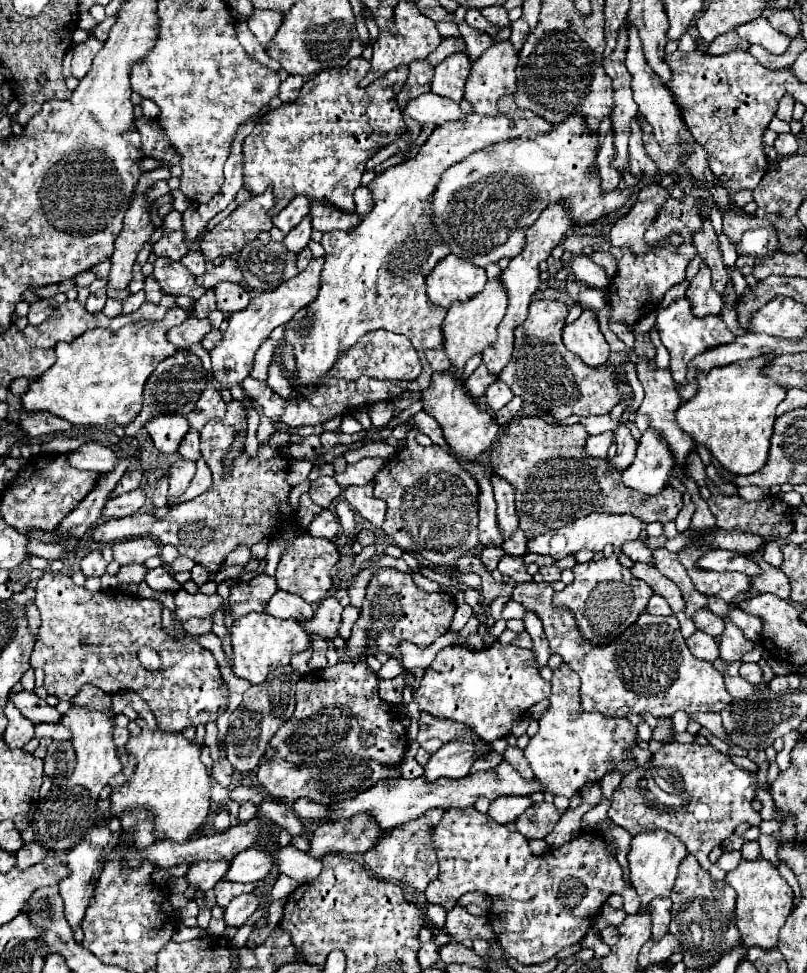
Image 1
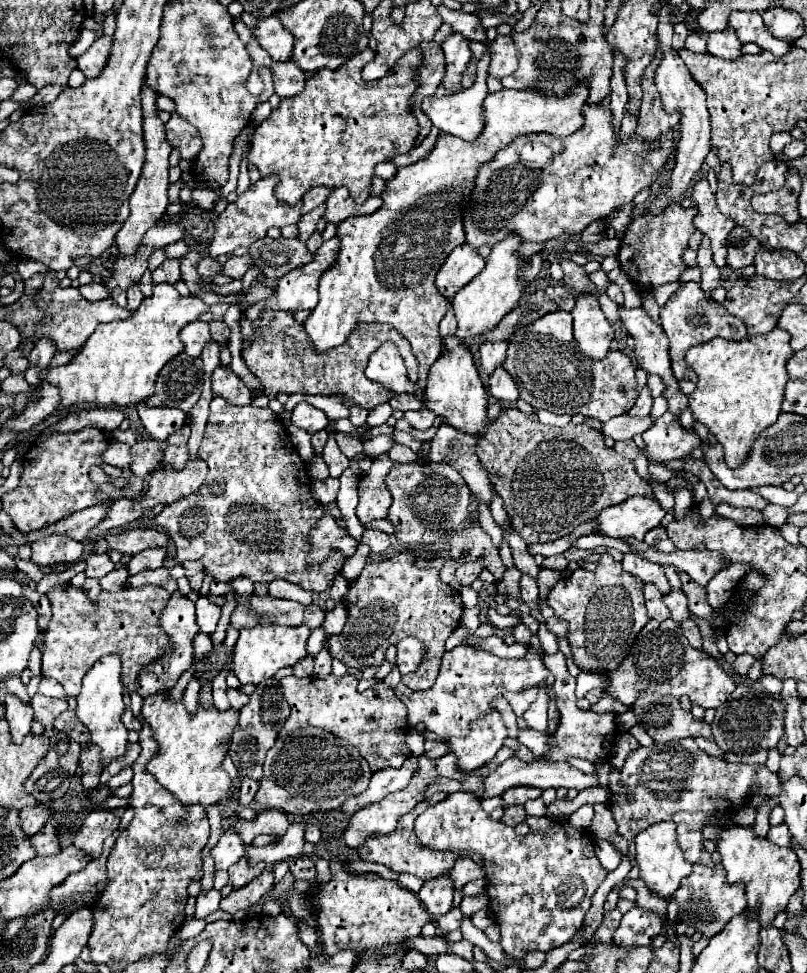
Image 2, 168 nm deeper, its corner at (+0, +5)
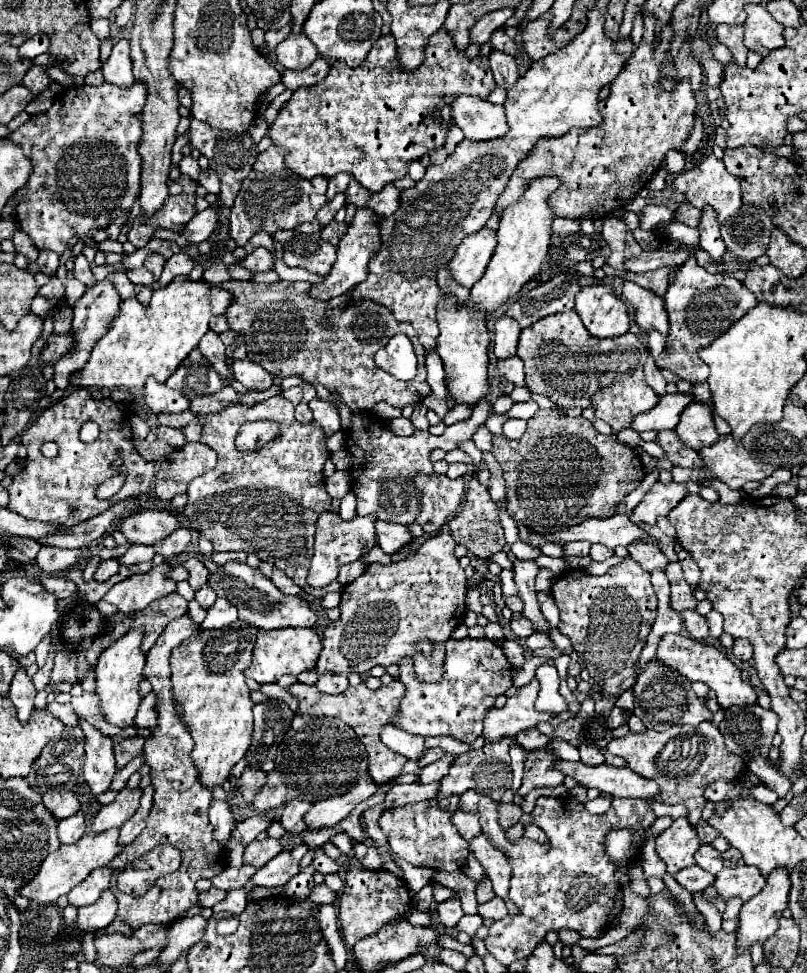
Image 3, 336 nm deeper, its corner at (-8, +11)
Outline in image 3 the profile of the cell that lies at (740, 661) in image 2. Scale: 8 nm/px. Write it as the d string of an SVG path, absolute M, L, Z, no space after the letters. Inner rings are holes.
M734 640L732 654L734 654L738 660L750 660L750 658L752 658L752 644L750 644L748 640Z

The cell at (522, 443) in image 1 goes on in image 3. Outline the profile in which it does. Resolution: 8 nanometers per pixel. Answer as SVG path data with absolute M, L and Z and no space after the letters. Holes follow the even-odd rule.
M538 410L530 420L520 440L508 440L506 436L492 438L492 454L500 462L506 480L508 514L526 524L532 532L552 534L562 528L580 524L586 518L610 518L614 516L620 500L636 490L644 478L638 454L618 442L614 434L600 434L584 416L564 416L558 410Z

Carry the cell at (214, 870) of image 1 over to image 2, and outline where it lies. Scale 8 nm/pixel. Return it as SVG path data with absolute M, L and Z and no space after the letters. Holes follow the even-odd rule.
M226 830L218 844L210 850L210 856L214 858L216 870L228 870L232 864L236 864L244 856L244 844L240 836L232 830Z

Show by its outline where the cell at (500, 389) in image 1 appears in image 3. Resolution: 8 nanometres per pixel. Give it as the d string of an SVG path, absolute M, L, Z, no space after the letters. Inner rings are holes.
M518 356L498 360L498 370L504 376L504 380L512 382L514 386L524 386L524 364Z

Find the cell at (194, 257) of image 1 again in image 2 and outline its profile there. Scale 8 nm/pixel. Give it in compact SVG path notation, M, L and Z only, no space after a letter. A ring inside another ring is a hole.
M202 258L196 268L198 268L198 274L202 278L212 278L212 276L220 274L220 264L216 260L212 260L212 258Z

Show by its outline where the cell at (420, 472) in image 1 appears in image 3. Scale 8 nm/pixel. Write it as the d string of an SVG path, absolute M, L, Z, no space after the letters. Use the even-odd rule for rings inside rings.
M420 474L414 484L422 492L422 512L416 522L424 528L424 532L438 532L446 524L446 516L460 508L466 482L464 478L450 480L448 476Z

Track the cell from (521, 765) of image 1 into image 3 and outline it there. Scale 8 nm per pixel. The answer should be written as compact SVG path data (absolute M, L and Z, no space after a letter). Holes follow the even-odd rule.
M528 728L528 730L522 730L518 736L516 736L518 744L526 750L534 750L534 748L544 748L548 744L548 738L544 734L538 732L538 728Z

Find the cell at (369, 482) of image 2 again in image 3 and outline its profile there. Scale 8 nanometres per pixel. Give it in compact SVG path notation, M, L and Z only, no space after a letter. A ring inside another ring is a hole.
M486 396L476 404L474 414L470 420L464 420L452 424L445 429L442 436L432 436L430 432L416 430L412 436L396 436L388 428L384 420L372 420L376 418L370 412L356 410L350 416L346 432L345 449L354 457L351 472L351 491L354 492L358 506L356 512L358 516L370 516L376 514L384 522L398 522L398 524L414 524L418 518L418 490L414 488L412 480L414 476L422 474L432 474L432 462L430 462L430 452L432 448L440 450L454 450L460 440L470 440L470 436L476 432L478 426L482 426L490 416L490 402Z

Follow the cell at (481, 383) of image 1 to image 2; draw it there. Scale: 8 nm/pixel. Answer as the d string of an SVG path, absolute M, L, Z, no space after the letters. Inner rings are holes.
M486 342L480 346L480 366L486 374L492 374L498 366L502 366L506 358L506 342Z

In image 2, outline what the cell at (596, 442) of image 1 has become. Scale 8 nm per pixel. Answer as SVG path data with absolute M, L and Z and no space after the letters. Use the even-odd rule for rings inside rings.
M622 414L622 416L614 416L608 422L604 422L602 434L614 438L616 442L618 440L628 440L634 434L642 434L644 430L648 430L650 424L652 424L650 416L646 416L646 418L632 418L628 414Z

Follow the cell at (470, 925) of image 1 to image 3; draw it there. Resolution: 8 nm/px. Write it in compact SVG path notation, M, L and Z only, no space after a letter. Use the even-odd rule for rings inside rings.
M450 898L442 904L438 904L436 908L438 912L438 918L440 918L440 924L446 926L446 928L454 928L458 924L458 920L464 916L462 912L462 906L460 906L460 900L458 898Z

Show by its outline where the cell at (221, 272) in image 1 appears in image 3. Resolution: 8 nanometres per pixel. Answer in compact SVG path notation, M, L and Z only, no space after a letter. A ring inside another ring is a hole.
M256 248L242 260L242 266L252 272L270 272L274 270L274 256L266 248Z

